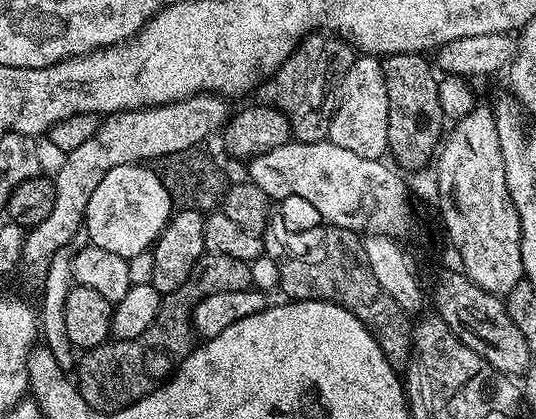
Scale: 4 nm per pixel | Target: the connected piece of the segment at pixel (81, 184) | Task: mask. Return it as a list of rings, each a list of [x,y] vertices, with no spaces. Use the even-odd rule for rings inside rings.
[[[192,94],[178,102],[169,102],[166,106],[146,106],[140,110],[121,110],[118,114],[110,114],[98,125],[95,136],[75,152],[64,155],[60,160],[61,167],[53,178],[55,188],[55,204],[51,208],[47,220],[32,227],[25,235],[25,247],[21,253],[23,271],[29,278],[44,279],[52,264],[53,254],[69,246],[68,242],[83,230],[87,200],[91,200],[91,192],[99,188],[99,180],[111,172],[111,168],[149,164],[168,154],[191,150],[202,145],[208,134],[222,129],[231,117],[231,109],[224,97],[216,94]]]

